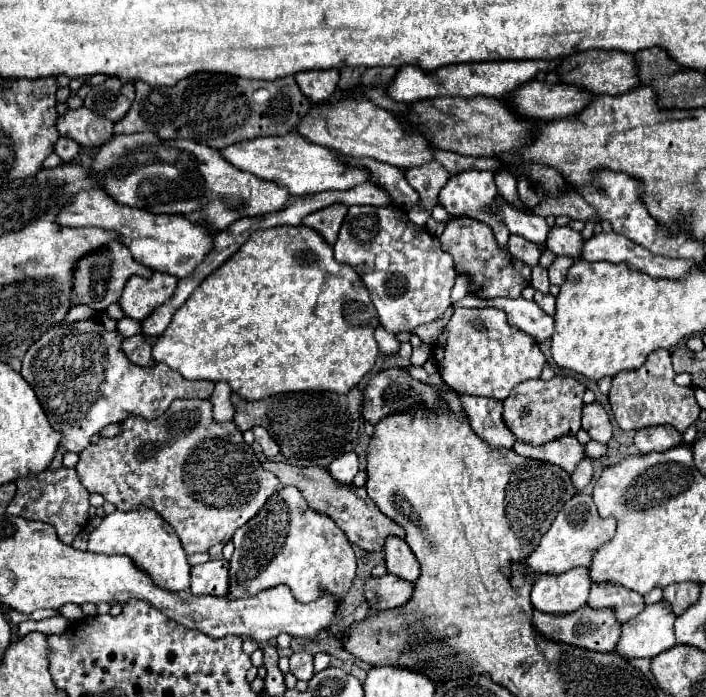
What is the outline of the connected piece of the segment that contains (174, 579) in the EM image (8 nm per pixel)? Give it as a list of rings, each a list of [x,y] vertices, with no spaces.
[[[141,508],[133,512],[111,512],[107,514],[101,524],[95,528],[95,532],[89,534],[89,552],[99,552],[99,554],[125,554],[137,564],[139,570],[149,574],[153,584],[157,584],[163,590],[169,592],[185,592],[189,588],[189,562],[187,554],[181,548],[181,542],[173,528],[157,516],[153,510]]]

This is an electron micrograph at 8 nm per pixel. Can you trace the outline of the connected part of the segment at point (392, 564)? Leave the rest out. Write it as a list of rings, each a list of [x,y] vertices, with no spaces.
[[[389,536],[385,542],[385,568],[389,574],[415,582],[419,578],[419,562],[411,548],[397,536]]]

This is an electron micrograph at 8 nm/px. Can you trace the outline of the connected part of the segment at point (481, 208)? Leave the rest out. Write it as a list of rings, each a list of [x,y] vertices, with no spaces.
[[[465,170],[465,172],[449,178],[449,182],[445,184],[445,188],[439,194],[439,204],[453,218],[461,216],[461,218],[473,218],[473,220],[481,220],[481,222],[489,224],[497,236],[497,242],[501,246],[505,246],[507,238],[509,238],[509,230],[505,230],[505,224],[501,222],[499,214],[493,214],[493,206],[495,206],[497,196],[499,196],[499,192],[497,192],[497,186],[493,180],[493,172],[489,172],[489,170]]]

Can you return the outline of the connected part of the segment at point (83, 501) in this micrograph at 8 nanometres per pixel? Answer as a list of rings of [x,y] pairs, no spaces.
[[[61,466],[59,470],[43,470],[41,474],[33,474],[33,478],[17,478],[15,484],[17,492],[7,506],[7,514],[51,524],[63,544],[71,544],[73,538],[85,528],[89,520],[89,492],[79,482],[75,468]]]

